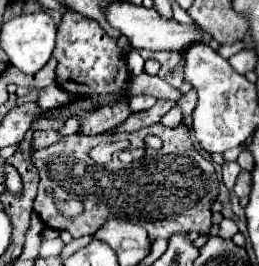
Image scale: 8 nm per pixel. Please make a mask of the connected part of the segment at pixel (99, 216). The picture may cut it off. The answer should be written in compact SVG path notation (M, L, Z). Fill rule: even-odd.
M183 123L177 129L165 129L161 125L155 125L155 127L159 129L157 137L163 141L163 149L159 149L159 151L153 151L153 149L145 147L145 143L143 143L143 137L155 135L153 127L145 127L145 129L139 129L135 133L127 133L127 139L131 141L133 147L145 149L143 159L139 159L135 163L119 161L119 153L113 153L113 159L105 165L99 165L89 157L89 151L95 145L113 143L113 141L117 141L117 135L89 135L87 137L87 135L77 133L77 135L63 137L59 143L55 143L51 147L37 149L33 153L33 161L35 161L35 167L39 171L41 181L39 181L39 193L37 193L37 199L35 199L33 207L39 213L41 221L51 229L69 231L73 237L93 235L103 223L107 223L107 219L139 223L139 227L143 227L149 233L151 241L159 239L159 237L169 239L175 233L189 233L189 231L197 231L199 235L209 237L211 235L211 225L213 225L211 223L211 215L213 215L211 205L213 205L213 201L217 199L217 193L219 193L219 179L217 179L217 173L213 169L213 163L209 159L205 159L203 155L199 155L199 151L195 149L195 145L189 137L189 129ZM49 187L53 189L51 195L47 193ZM55 199L77 199L85 205L85 211L75 219L63 217L55 209Z

